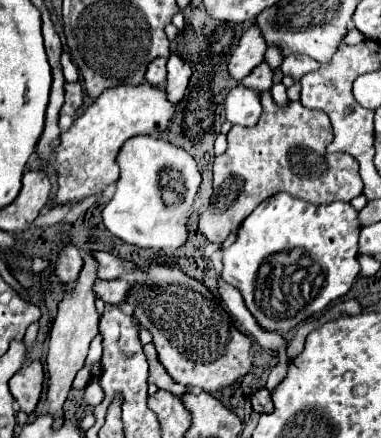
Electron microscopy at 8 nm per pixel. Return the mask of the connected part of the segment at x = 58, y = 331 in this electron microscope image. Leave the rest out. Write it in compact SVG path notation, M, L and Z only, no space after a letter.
M89 254L85 258L85 266L79 276L79 290L75 292L75 298L63 298L63 302L59 304L59 312L53 322L53 328L51 328L49 352L47 352L47 368L49 368L49 386L47 386L49 410L47 412L55 414L57 422L61 422L63 402L71 390L71 382L73 382L75 374L79 372L79 368L83 368L87 352L89 352L89 344L95 338L95 334L99 332L99 326L97 326L99 316L97 316L97 308L95 308L95 298L91 298L91 282L97 280L95 272L97 272L95 260Z

